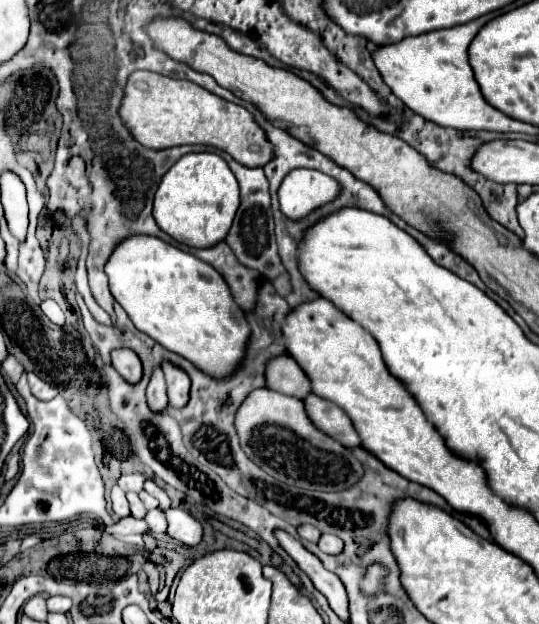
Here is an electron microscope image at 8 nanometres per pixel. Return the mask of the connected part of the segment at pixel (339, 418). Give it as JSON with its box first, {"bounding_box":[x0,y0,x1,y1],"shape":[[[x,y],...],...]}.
{"bounding_box":[304,393,362,447],"shape":[[[314,393],[304,403],[306,403],[308,417],[318,427],[322,427],[324,433],[332,435],[332,439],[344,443],[344,447],[360,447],[362,445],[360,435],[356,433],[352,421],[348,419],[348,415],[336,403],[322,399]]]}

